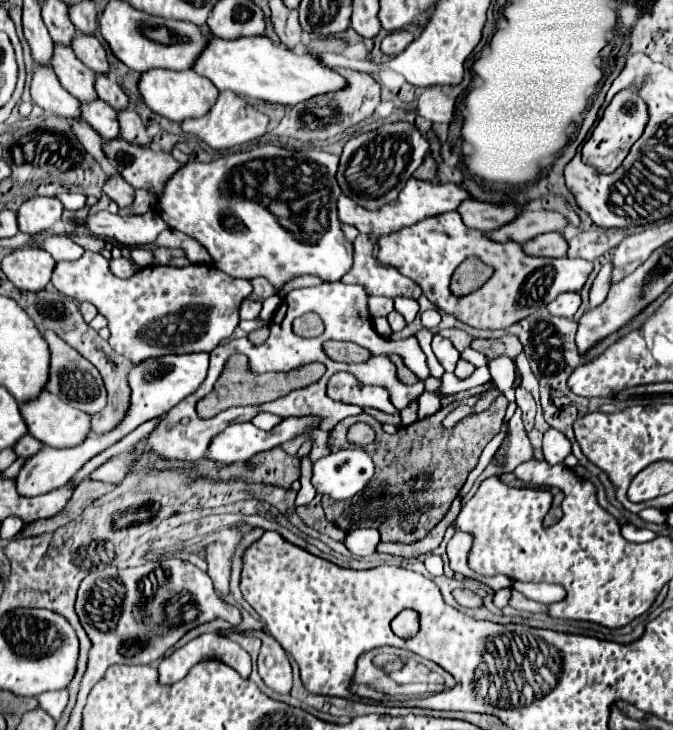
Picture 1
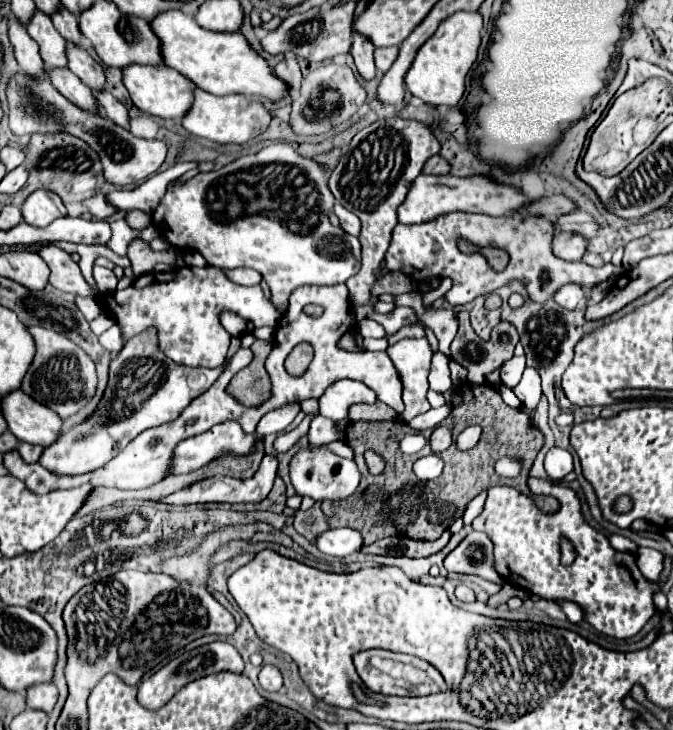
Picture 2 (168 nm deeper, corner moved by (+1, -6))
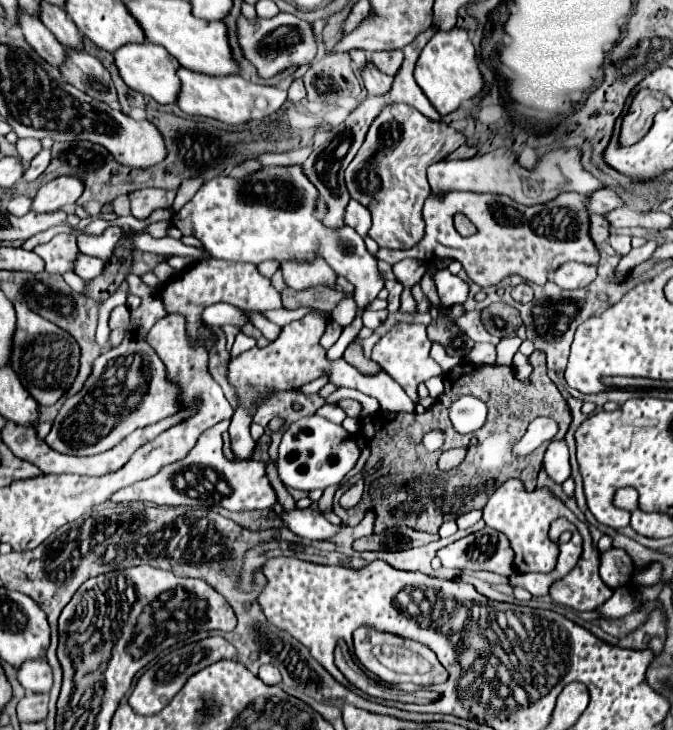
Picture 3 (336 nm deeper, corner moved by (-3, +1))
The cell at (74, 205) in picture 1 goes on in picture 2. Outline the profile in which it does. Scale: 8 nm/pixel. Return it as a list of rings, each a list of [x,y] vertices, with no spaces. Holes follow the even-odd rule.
[[[96,194],[96,196],[88,198],[86,200],[86,206],[90,208],[90,214],[96,220],[108,220],[108,218],[112,218],[118,212],[118,208],[108,202],[108,196],[106,194]]]

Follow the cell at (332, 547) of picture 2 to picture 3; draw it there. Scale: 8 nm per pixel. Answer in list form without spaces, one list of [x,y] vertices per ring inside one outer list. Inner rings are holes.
[[[292,509],[284,515],[284,525],[290,527],[296,535],[312,541],[328,541],[340,533],[342,525],[334,525],[322,517],[320,511],[310,509]]]

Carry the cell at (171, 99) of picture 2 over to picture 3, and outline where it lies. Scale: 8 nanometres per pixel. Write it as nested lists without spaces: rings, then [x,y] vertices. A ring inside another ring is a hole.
[[[128,43],[128,45],[122,45],[122,49],[114,53],[114,61],[120,69],[124,83],[130,89],[152,97],[160,105],[170,105],[178,101],[178,89],[182,89],[182,83],[178,81],[180,65],[174,57],[170,57],[170,53],[164,47],[154,45],[154,43],[132,43],[132,45]]]

